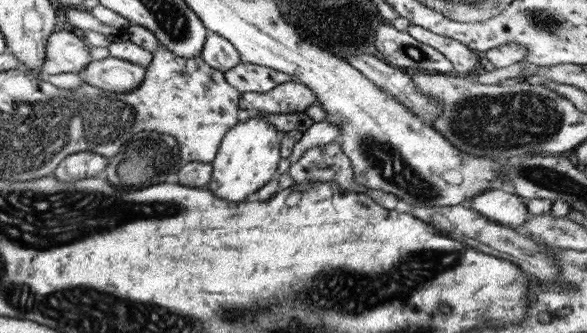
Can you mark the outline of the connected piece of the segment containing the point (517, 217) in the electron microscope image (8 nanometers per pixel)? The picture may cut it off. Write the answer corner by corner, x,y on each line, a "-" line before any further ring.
494,188
467,198
465,204
487,220
516,230
530,217
521,197

